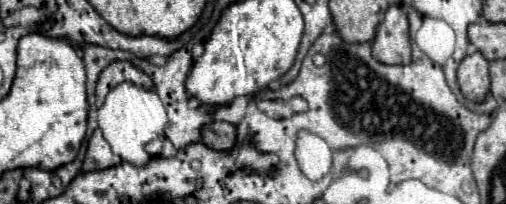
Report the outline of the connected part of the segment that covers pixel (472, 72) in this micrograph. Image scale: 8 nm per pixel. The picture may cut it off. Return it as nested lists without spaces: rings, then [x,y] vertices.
[[[474,52],[466,56],[458,66],[458,84],[464,98],[472,102],[482,102],[490,92],[490,78],[488,78],[488,60]]]

